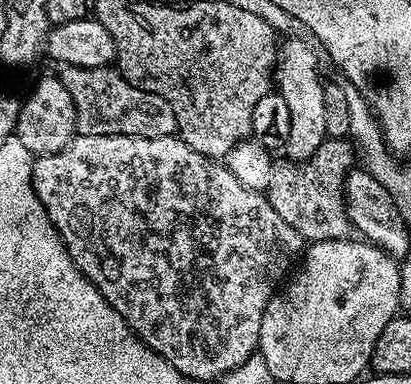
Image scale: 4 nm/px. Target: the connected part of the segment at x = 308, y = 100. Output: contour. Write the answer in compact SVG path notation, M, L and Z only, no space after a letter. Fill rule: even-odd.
M287 39L278 46L275 62L274 88L285 99L289 107L289 143L285 150L286 160L308 161L321 147L321 143L328 140L325 131L325 95L324 78L319 78L319 61L315 53L303 39Z

